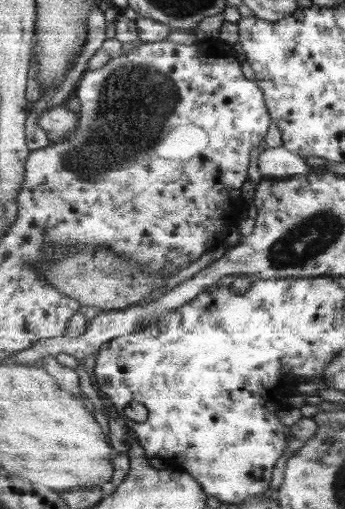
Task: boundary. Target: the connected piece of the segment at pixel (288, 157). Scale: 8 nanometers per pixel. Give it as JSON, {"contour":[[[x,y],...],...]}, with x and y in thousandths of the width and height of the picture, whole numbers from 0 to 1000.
{"contour":[[[820,285],[751,301],[748,332],[762,350],[835,350],[904,338],[881,308],[838,297]]]}

